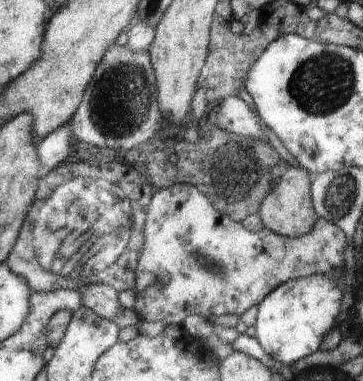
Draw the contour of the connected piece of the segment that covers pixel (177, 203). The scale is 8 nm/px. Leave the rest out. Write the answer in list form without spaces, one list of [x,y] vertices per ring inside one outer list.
[[[176,183],[175,186],[171,186],[166,190],[159,190],[159,192],[154,195],[153,202],[150,202],[148,211],[146,214],[147,246],[143,246],[143,262],[139,262],[139,286],[135,286],[134,288],[135,306],[133,306],[133,309],[137,312],[140,320],[147,322],[162,320],[168,326],[171,324],[181,325],[183,320],[191,314],[201,315],[210,321],[222,314],[234,314],[235,316],[241,317],[241,314],[246,313],[248,309],[260,305],[271,292],[278,289],[278,287],[286,281],[321,274],[321,276],[327,276],[327,278],[338,282],[341,281],[344,276],[344,252],[347,246],[347,236],[341,228],[338,228],[335,224],[331,224],[331,222],[327,222],[327,220],[323,218],[319,218],[318,222],[315,222],[314,229],[312,229],[310,233],[303,234],[299,237],[285,237],[266,228],[258,232],[249,231],[246,230],[241,223],[234,222],[224,214],[220,214],[217,208],[213,206],[210,200],[207,199],[197,187],[193,187],[187,183]]]

